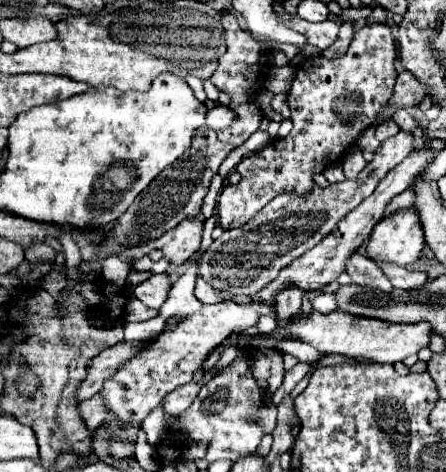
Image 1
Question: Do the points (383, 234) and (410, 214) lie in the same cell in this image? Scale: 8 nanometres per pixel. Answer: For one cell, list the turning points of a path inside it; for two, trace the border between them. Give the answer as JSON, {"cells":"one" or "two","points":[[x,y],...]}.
{"cells":"one","points":[[392,238]]}

